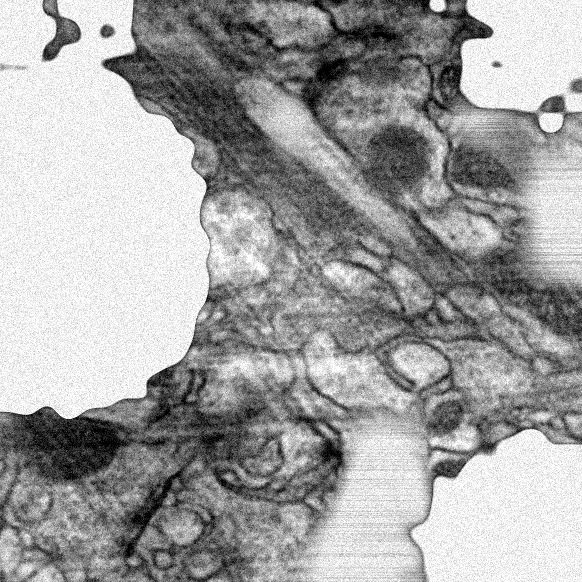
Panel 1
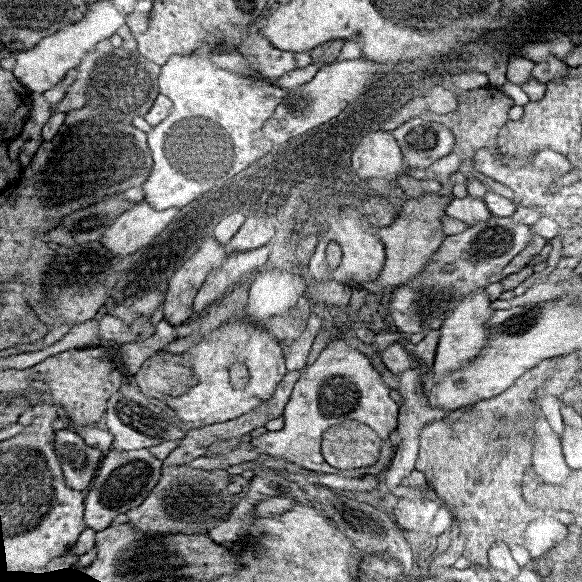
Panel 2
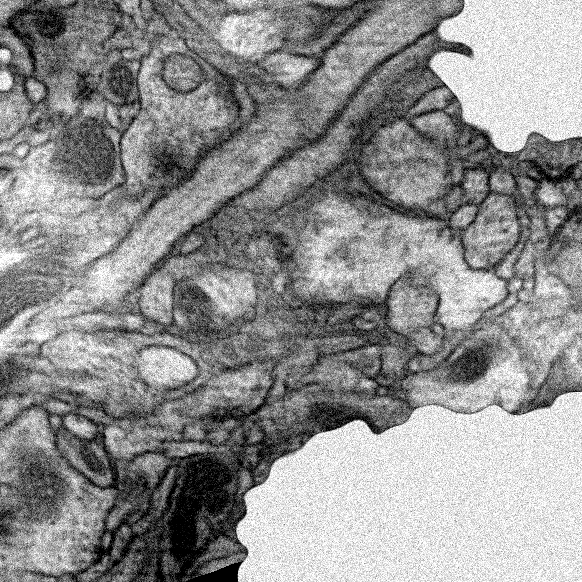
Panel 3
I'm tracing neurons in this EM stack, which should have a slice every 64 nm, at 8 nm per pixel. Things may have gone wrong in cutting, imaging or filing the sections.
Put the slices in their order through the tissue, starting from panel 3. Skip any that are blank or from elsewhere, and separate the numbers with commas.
3, 1, 2

